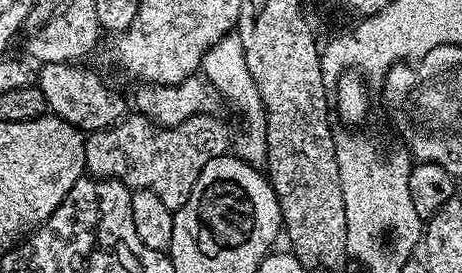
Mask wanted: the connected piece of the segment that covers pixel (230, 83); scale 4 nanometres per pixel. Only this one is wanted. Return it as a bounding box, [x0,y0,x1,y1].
[200,32,267,167]

